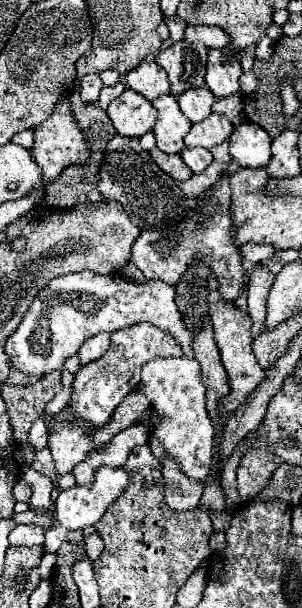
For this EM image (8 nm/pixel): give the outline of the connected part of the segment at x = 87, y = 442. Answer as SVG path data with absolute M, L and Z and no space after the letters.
M74 420L62 426L56 426L48 438L48 446L52 450L56 472L68 474L74 464L86 458L88 452L96 448L104 448L106 444L94 444L88 436L84 436L84 428L78 428Z

